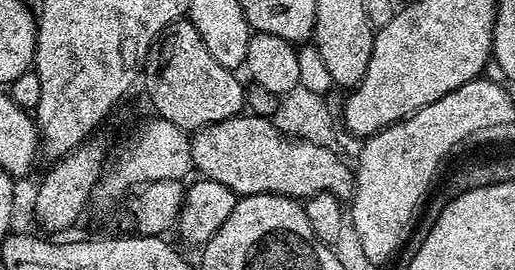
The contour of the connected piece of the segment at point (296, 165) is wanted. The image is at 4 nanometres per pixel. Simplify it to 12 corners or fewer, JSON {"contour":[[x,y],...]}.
{"contour":[[241,115],[191,134],[201,178],[237,195],[347,198],[335,148]]}

